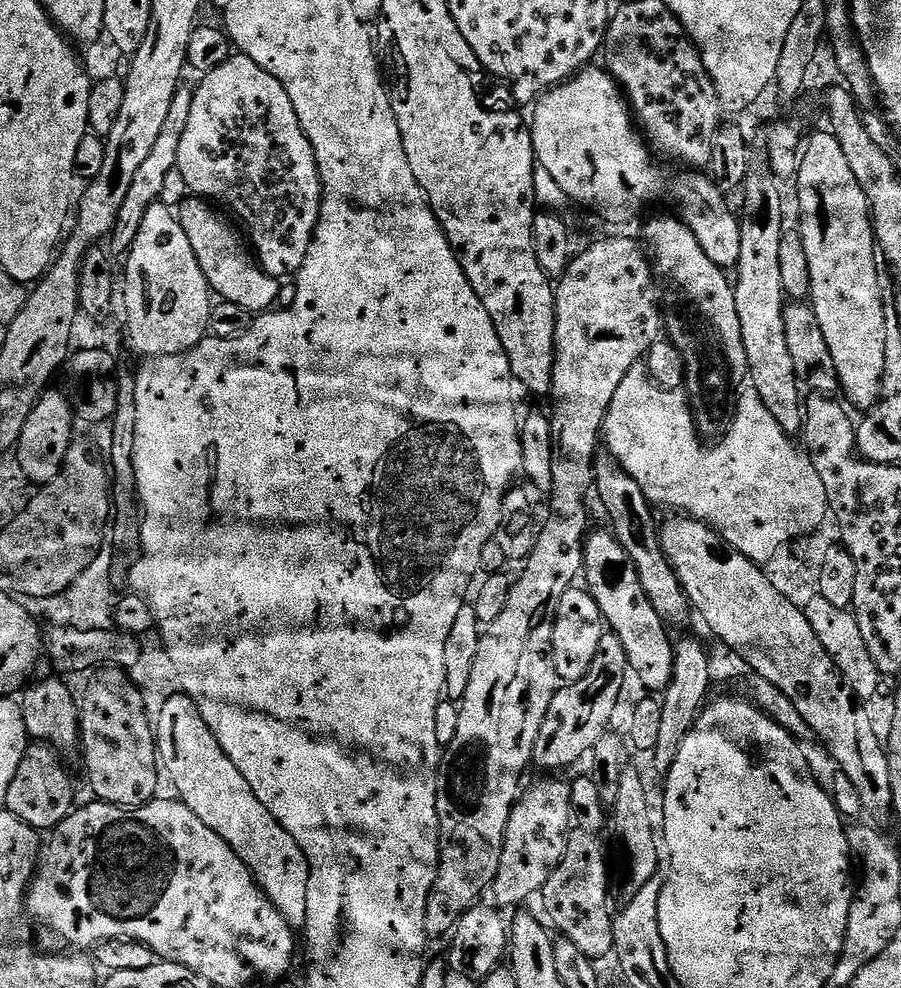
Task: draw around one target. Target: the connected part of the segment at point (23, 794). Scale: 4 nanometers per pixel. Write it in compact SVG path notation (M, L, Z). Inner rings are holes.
M29 743L26 754L18 766L14 780L10 782L5 805L22 822L37 830L57 828L74 810L76 788L72 785L72 776L64 769L60 761L61 753L47 743Z

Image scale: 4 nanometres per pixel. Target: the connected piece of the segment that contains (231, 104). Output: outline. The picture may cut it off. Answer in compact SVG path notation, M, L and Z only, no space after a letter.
M230 55L212 72L203 73L201 80L204 81L195 85L192 94L190 122L186 122L182 142L178 142L175 171L178 176L180 172L191 195L209 202L224 200L223 207L233 208L237 221L244 220L248 227L247 239L266 274L277 278L291 277L304 265L312 244L320 217L322 191L316 155L298 122L298 114L294 114L294 106L282 82L266 74L258 62L246 55Z

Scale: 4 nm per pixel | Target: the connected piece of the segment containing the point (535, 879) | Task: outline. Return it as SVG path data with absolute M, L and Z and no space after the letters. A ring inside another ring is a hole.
M540 780L517 800L506 826L502 860L490 887L491 903L497 909L512 908L535 897L544 887L552 869L562 862L573 827L570 814L571 783L564 780Z

